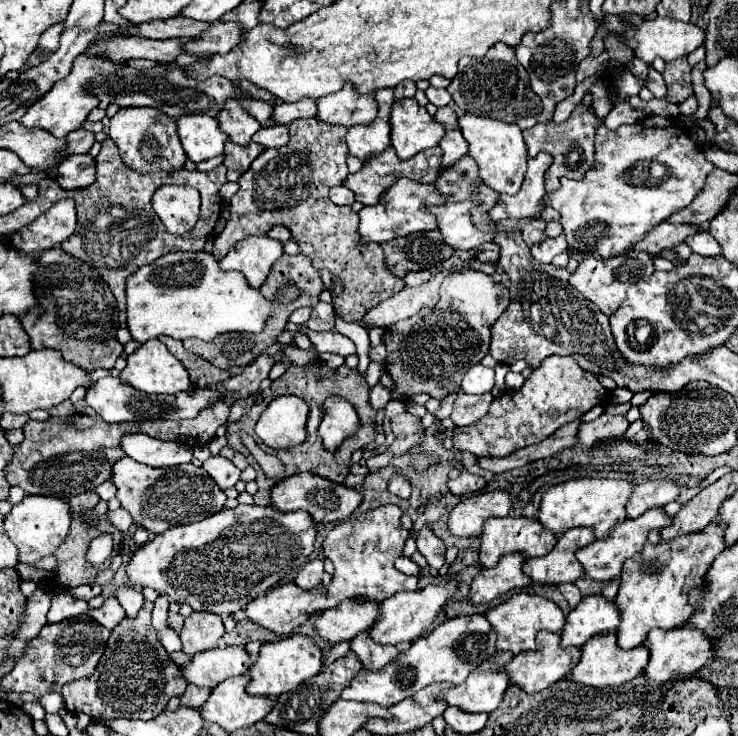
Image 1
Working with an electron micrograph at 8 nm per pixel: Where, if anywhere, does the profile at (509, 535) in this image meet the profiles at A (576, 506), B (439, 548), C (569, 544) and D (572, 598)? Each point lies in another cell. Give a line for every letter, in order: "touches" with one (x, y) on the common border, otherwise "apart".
A: touches (546, 528)
B: apart
C: touches (547, 552)
D: apart

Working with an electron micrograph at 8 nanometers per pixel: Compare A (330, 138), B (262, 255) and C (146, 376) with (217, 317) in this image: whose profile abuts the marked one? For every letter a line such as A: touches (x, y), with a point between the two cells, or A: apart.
A: touches (215, 256)
B: touches (240, 272)
C: touches (150, 338)

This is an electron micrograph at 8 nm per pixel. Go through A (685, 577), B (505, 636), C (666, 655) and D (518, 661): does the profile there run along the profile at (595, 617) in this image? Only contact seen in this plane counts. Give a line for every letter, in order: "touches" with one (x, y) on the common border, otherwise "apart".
A: touches (619, 614)
B: touches (563, 624)
C: apart
D: touches (566, 646)

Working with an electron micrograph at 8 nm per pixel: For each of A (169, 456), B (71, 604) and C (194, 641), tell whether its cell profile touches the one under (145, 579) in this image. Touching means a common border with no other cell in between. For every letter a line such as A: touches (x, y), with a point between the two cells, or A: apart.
A: apart
B: apart
C: touches (209, 612)

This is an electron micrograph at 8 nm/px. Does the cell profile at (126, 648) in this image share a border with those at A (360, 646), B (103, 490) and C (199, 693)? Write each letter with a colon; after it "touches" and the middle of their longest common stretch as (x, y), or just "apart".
A: apart
B: apart
C: touches (176, 696)

